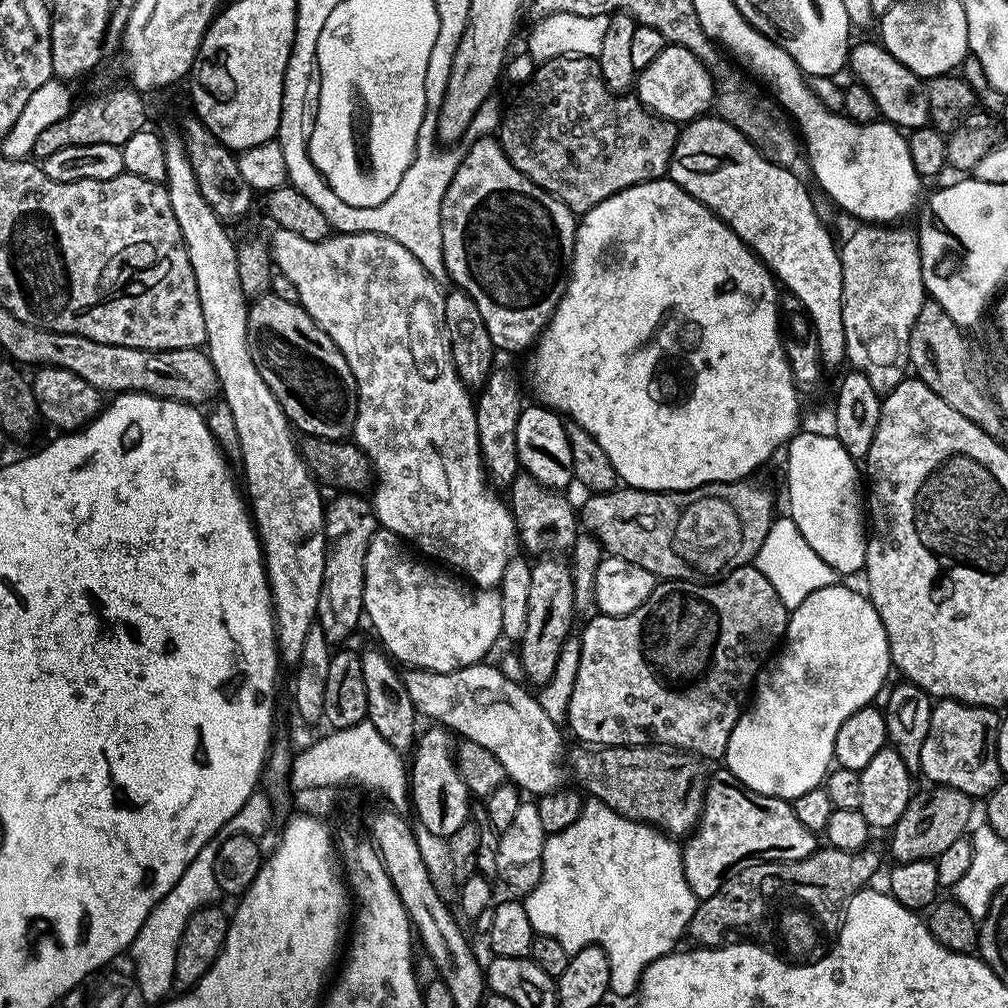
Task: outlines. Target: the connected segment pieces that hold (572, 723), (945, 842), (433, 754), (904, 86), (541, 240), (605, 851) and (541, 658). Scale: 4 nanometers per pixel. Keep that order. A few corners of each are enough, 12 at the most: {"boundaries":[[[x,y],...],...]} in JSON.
{"boundaries":[[[755,566],[579,633],[581,745],[719,761],[790,609]],[[929,787],[890,829],[897,864],[935,860],[969,831],[973,797]],[[443,726],[419,733],[410,808],[445,838],[470,820],[470,793]],[[853,43],[853,77],[887,123],[929,123],[925,81],[879,43]],[[474,141],[440,211],[444,268],[490,342],[527,353],[577,217]],[[585,799],[544,841],[530,926],[610,990],[689,931],[671,835]],[[532,564],[523,679],[546,685],[577,615],[572,570]]]}

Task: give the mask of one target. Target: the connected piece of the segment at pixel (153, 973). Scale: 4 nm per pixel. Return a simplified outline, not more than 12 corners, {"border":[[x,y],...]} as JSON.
{"border":[[220,840],[206,842],[156,903],[130,957],[145,1001],[174,988],[188,919],[215,905]]}

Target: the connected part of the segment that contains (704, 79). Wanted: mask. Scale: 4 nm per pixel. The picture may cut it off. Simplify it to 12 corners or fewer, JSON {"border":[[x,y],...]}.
{"border":[[668,44],[639,69],[634,95],[663,120],[714,104],[712,73]]}

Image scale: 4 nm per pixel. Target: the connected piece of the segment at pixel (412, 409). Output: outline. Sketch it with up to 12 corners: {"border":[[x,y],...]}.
{"border":[[276,228],[275,271],[354,374],[377,525],[495,589],[444,292],[383,232]]}

